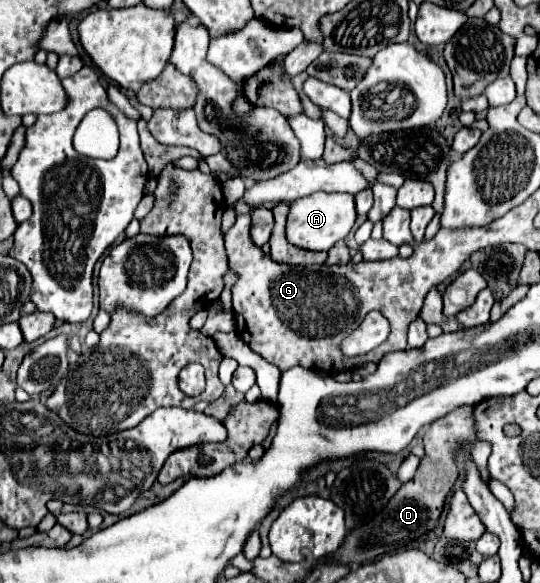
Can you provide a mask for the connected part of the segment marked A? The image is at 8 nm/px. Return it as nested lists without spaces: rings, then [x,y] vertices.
[[[316,192],[312,196],[304,196],[290,202],[288,222],[286,222],[286,240],[290,240],[290,244],[294,244],[296,248],[328,252],[336,242],[346,238],[346,234],[354,226],[354,220],[356,220],[354,196]]]

